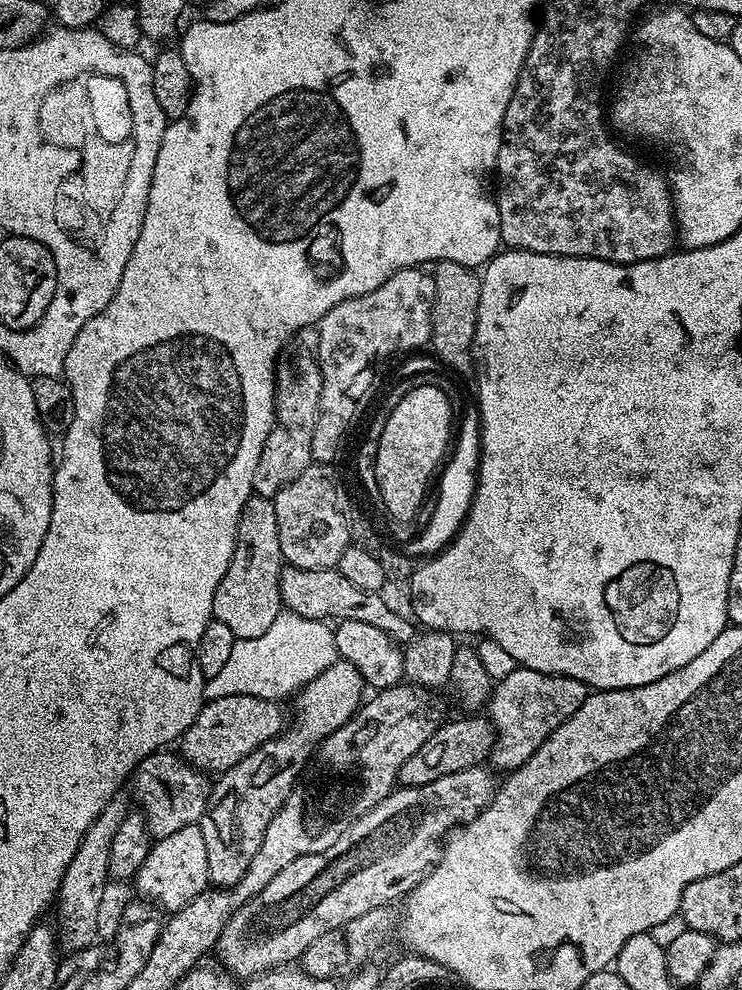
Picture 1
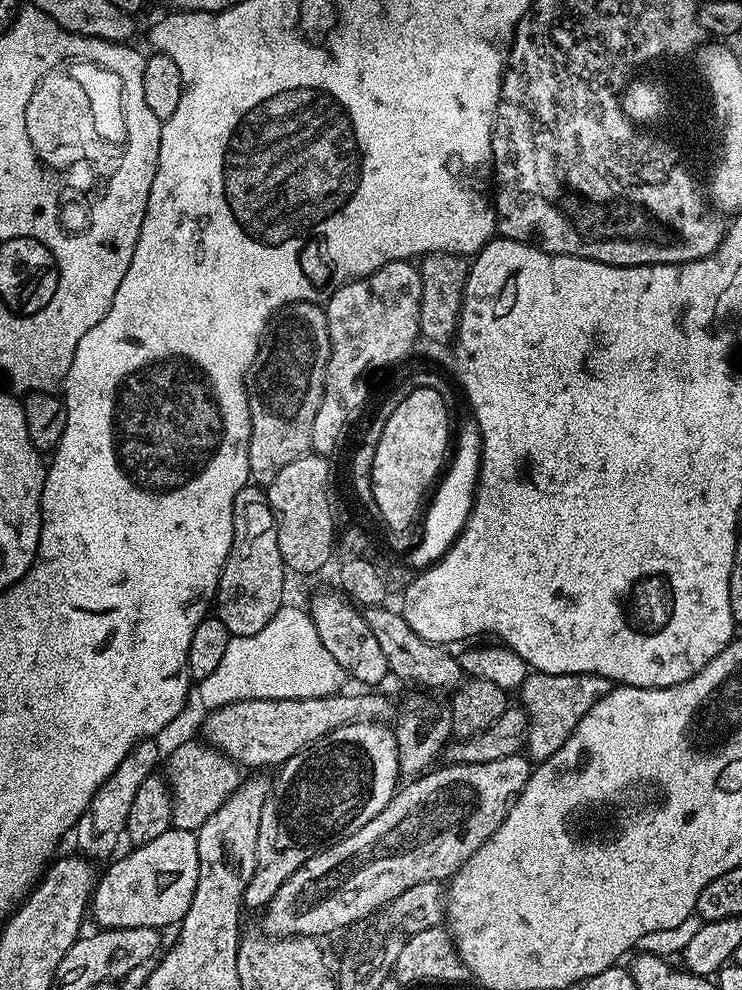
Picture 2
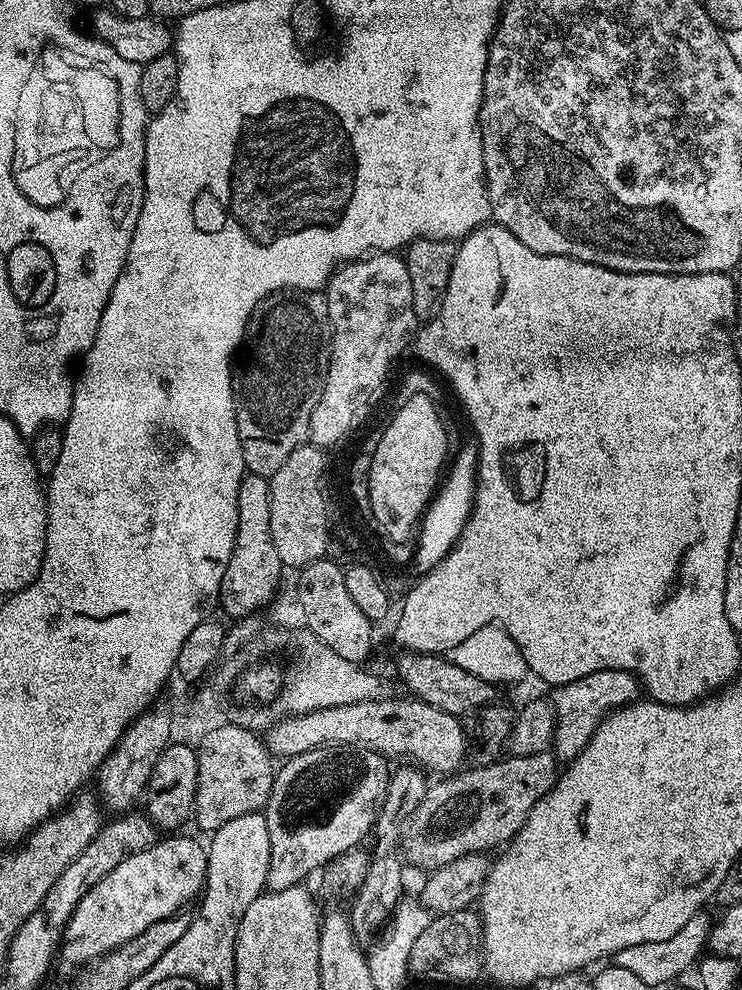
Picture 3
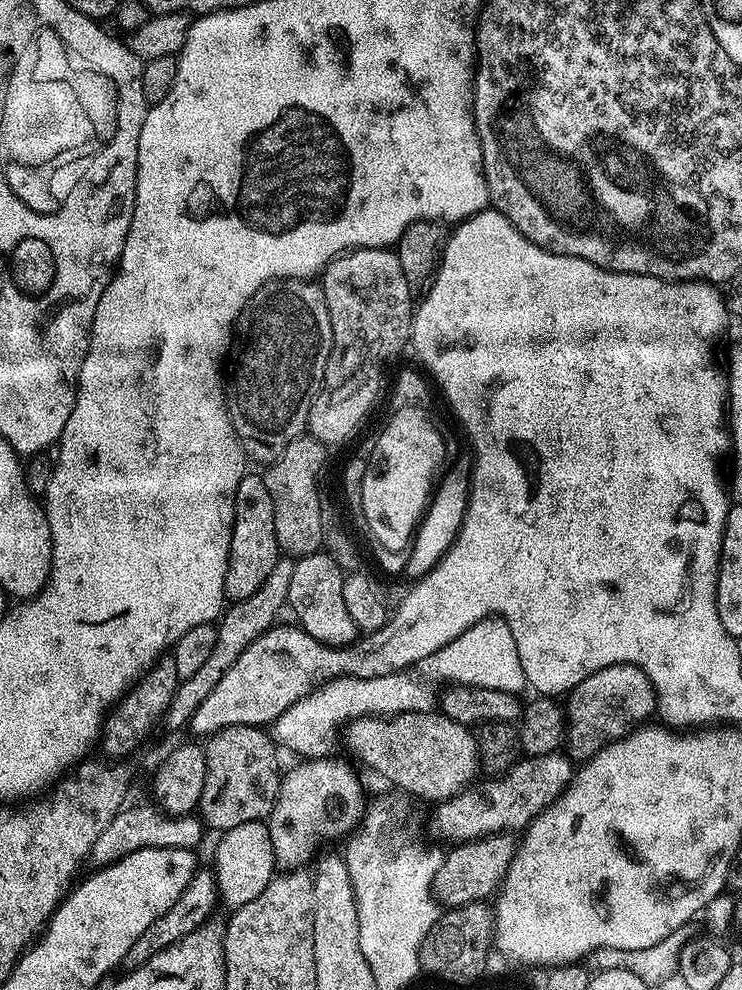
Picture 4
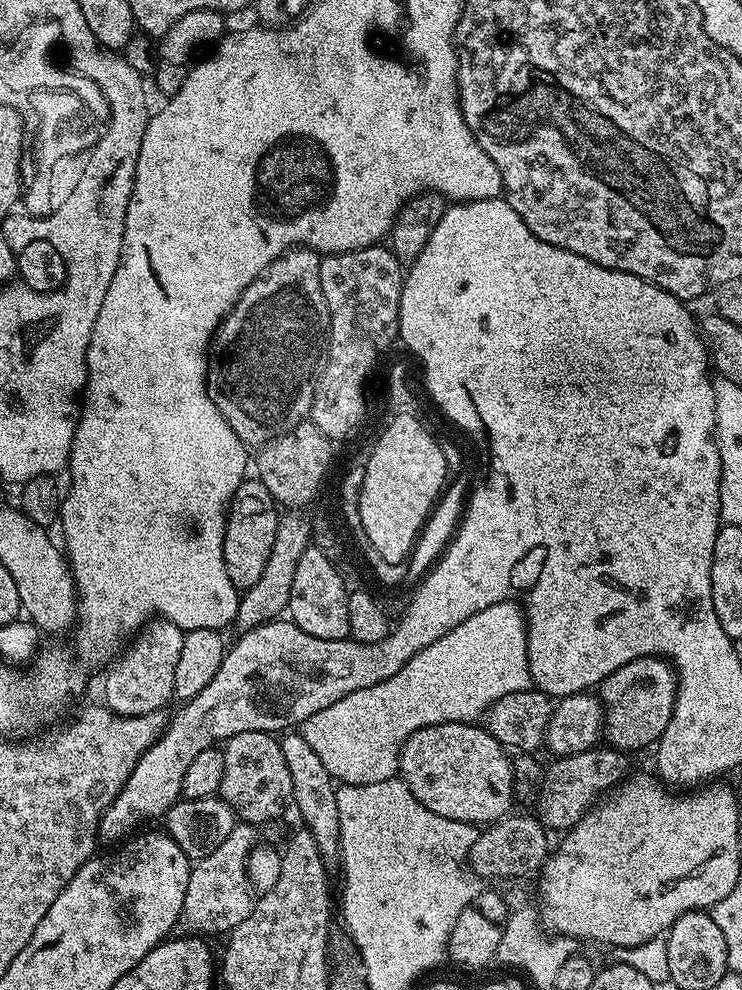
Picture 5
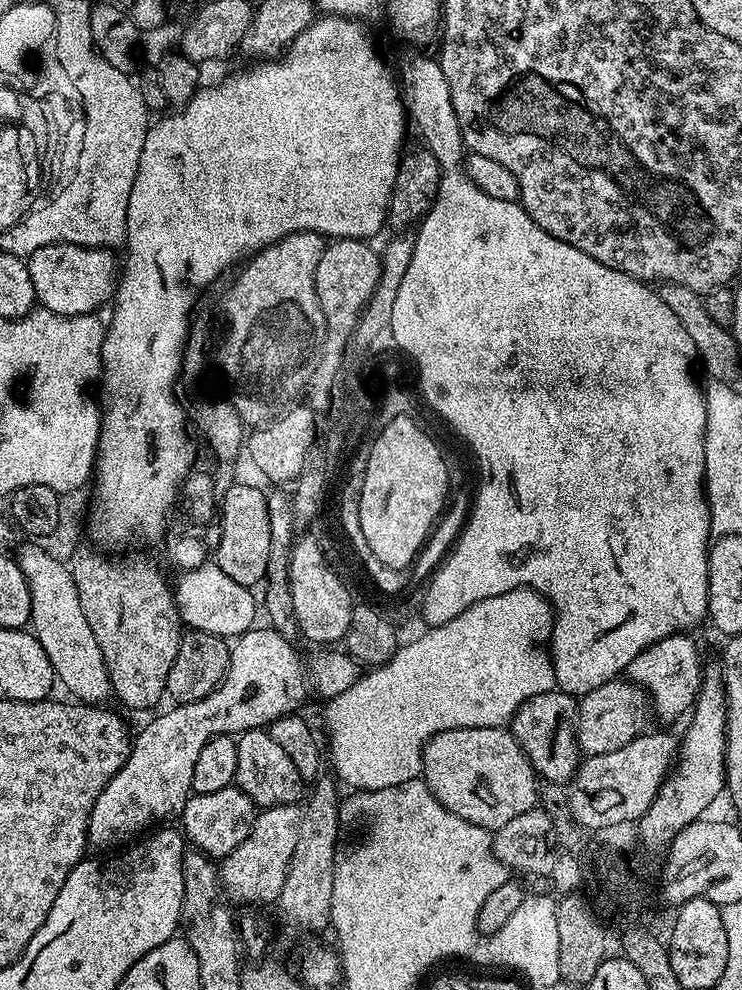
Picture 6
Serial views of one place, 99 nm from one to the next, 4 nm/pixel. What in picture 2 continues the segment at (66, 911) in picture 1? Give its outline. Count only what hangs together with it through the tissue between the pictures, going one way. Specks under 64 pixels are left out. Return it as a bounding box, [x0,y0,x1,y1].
[74,739,162,862]

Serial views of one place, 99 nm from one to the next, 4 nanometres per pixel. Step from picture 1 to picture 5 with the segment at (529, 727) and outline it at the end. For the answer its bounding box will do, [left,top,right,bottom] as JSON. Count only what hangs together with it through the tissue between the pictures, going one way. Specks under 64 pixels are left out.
[598,656,676,754]

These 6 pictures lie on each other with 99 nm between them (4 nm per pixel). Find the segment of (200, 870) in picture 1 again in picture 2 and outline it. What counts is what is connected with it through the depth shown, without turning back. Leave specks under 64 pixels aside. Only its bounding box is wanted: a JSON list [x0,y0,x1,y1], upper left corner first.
[90,827,198,930]

